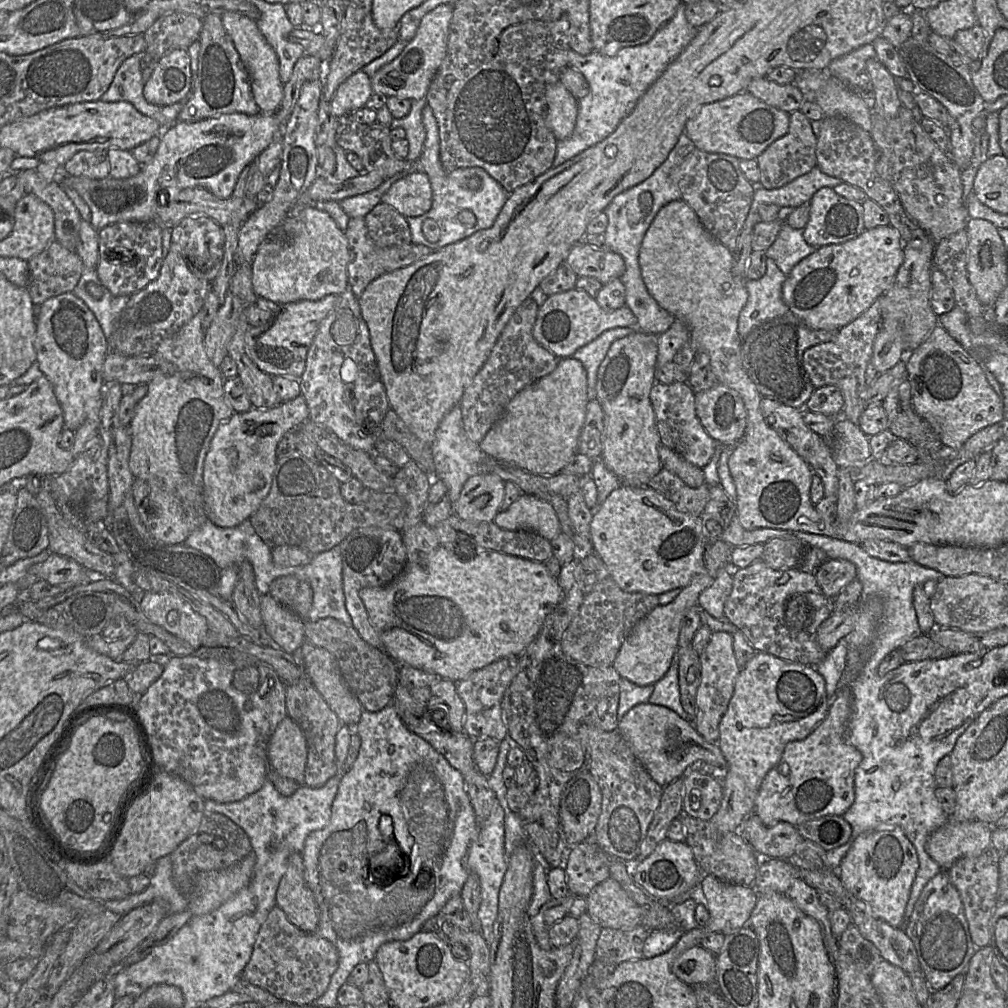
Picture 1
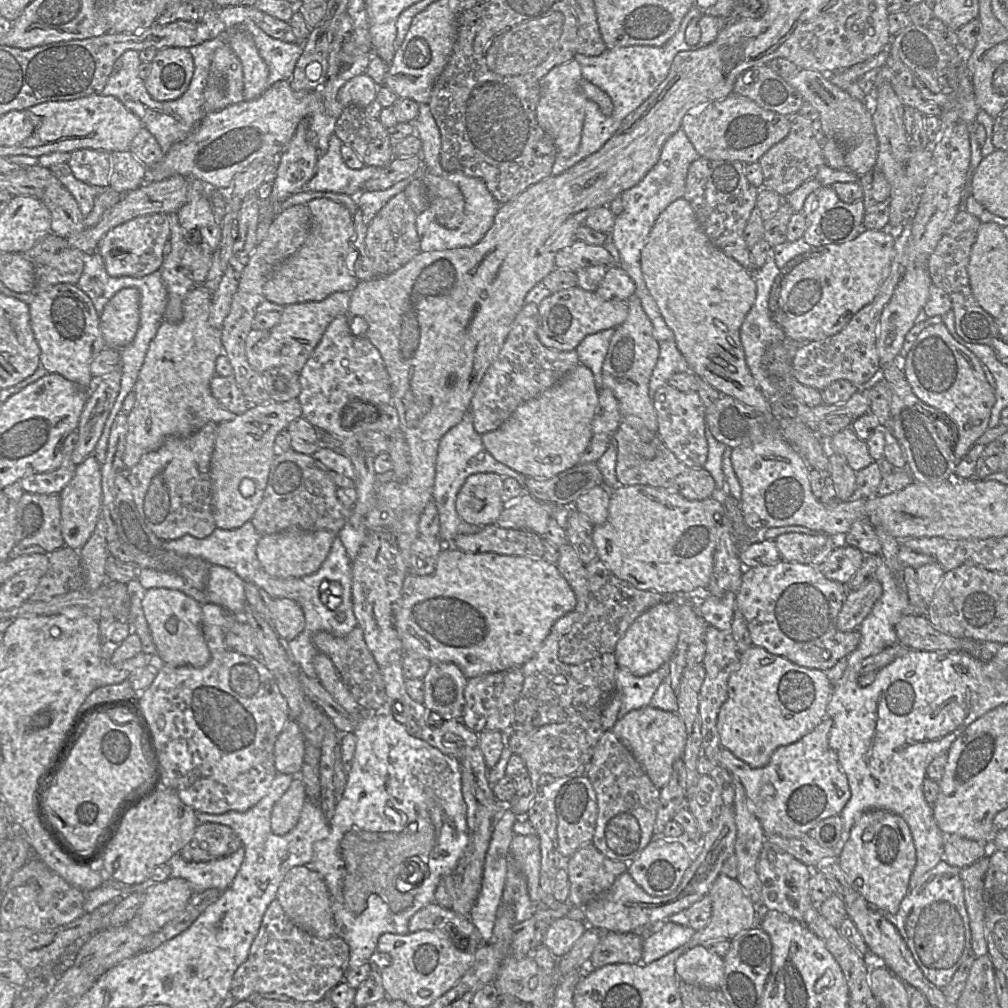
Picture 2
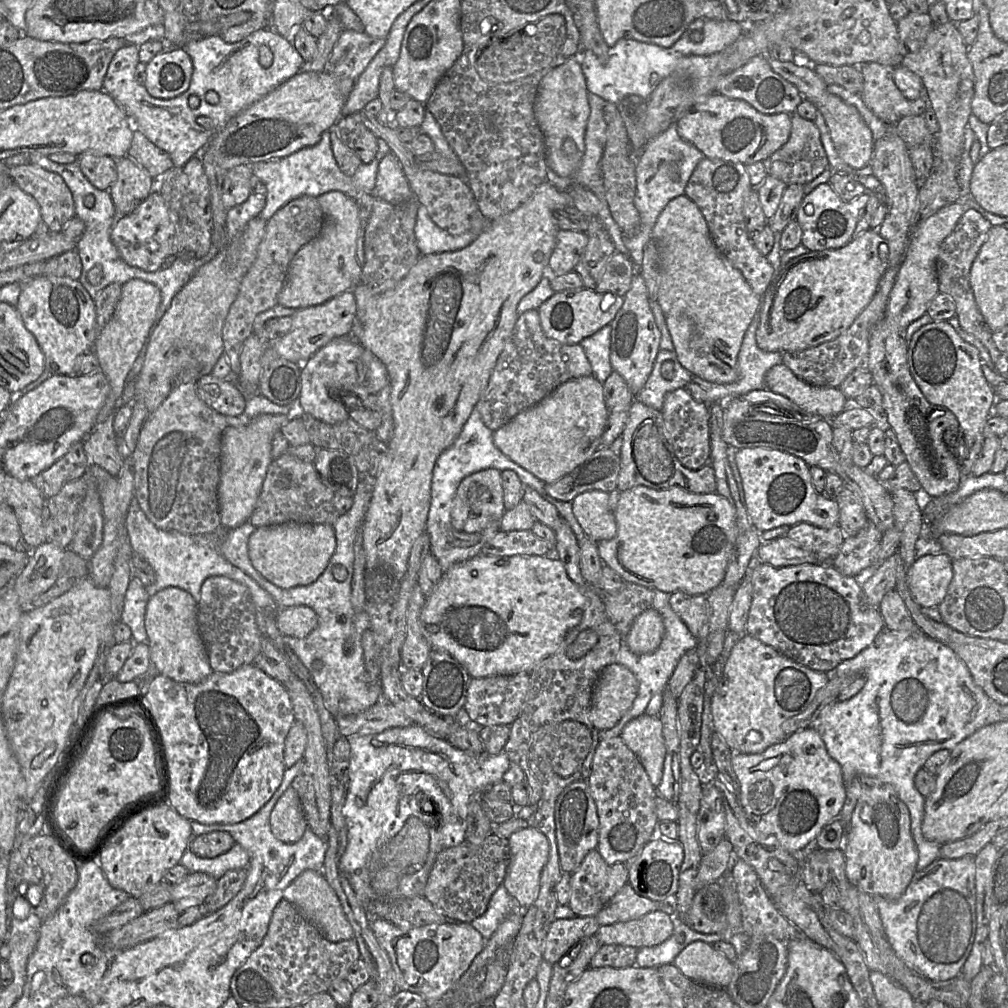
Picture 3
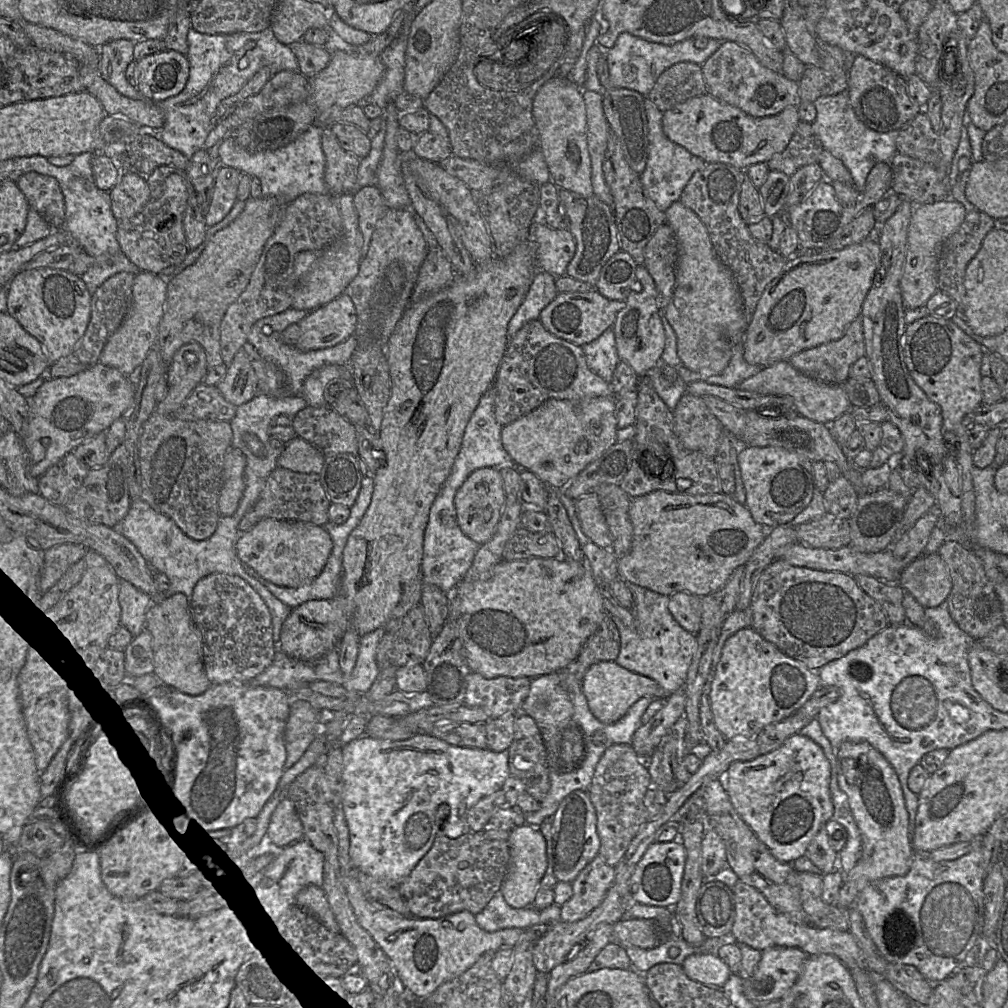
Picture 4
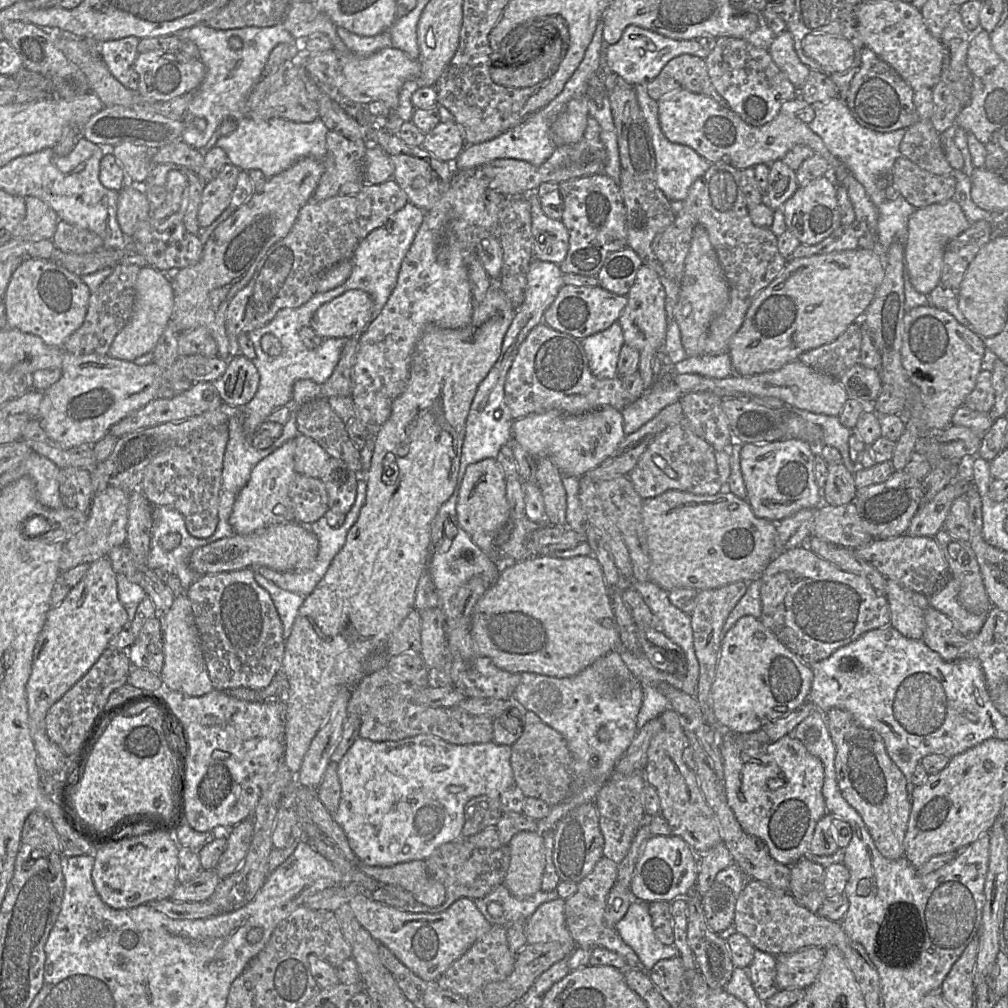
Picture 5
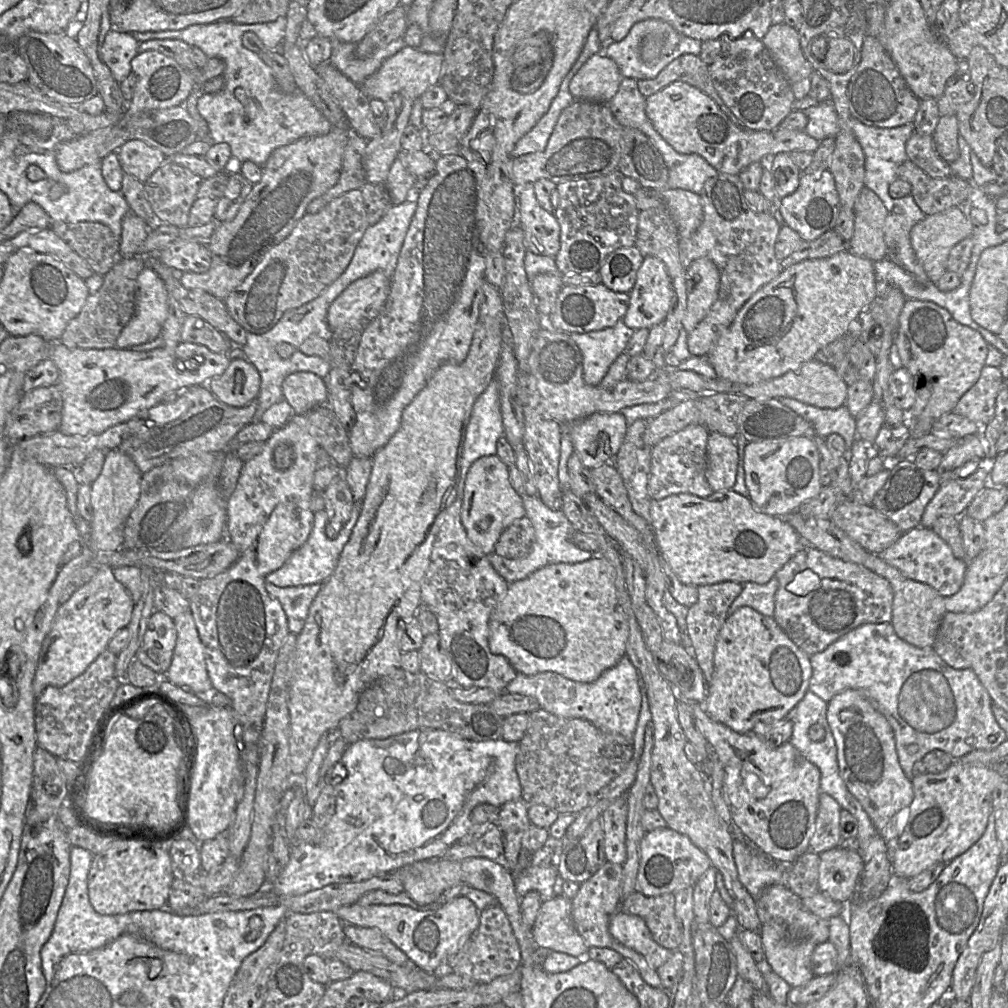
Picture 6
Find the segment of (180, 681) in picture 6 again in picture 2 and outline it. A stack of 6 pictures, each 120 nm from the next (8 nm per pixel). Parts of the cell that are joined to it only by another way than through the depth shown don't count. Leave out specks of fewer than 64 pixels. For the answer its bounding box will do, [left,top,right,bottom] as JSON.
[142,588,211,668]

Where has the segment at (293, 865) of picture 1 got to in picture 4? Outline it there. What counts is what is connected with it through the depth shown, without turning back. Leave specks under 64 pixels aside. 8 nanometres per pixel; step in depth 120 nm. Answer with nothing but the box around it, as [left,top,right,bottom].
[295,886,340,932]

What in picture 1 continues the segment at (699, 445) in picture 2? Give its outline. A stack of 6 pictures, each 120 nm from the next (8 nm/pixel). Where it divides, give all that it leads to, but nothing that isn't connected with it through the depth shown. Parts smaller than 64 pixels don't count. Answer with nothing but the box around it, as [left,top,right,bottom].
[650,382,716,468]

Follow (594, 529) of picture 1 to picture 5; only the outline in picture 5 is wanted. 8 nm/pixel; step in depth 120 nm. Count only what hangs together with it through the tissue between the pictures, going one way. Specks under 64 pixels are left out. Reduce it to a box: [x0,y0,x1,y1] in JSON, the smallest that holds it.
[642,489,777,592]

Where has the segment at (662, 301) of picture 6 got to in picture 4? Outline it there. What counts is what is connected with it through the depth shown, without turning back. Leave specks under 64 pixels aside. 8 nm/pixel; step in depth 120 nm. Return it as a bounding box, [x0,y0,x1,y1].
[613,266,665,377]

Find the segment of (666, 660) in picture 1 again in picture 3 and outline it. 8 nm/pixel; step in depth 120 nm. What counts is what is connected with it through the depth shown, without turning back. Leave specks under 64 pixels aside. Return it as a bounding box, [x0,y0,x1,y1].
[625,608,664,655]

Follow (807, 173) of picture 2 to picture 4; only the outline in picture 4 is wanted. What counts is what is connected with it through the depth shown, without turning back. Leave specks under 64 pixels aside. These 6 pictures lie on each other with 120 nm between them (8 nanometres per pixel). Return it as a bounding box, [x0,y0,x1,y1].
[764,121,823,177]

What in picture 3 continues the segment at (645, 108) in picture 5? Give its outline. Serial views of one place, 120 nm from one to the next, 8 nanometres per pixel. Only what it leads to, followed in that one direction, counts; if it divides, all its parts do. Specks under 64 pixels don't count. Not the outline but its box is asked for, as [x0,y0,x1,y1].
[625,124,705,267]

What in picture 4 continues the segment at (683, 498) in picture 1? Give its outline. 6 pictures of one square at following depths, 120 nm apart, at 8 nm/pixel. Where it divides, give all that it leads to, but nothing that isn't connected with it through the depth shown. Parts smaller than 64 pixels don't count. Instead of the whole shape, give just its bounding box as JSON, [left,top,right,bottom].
[620,376,721,497]

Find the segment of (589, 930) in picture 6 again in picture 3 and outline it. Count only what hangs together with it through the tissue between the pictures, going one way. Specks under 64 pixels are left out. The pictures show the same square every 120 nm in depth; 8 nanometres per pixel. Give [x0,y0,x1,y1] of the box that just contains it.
[567,849,628,917]

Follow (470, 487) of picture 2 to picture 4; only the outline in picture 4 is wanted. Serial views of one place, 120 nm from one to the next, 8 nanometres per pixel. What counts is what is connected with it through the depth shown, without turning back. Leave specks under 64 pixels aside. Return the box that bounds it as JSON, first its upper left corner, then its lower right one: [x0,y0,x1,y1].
[455,467,506,545]

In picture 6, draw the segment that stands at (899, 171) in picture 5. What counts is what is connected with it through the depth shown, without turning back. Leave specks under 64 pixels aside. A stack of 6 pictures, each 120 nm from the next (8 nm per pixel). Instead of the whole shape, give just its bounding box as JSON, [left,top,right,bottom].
[898,159,969,215]

